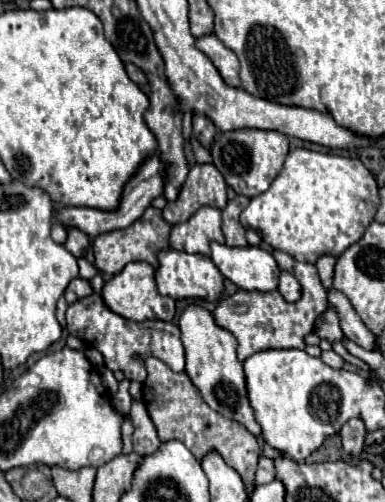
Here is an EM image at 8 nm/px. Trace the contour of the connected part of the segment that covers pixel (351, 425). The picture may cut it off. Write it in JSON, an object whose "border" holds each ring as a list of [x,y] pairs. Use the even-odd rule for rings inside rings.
{"border":[[[350,419],[350,421],[342,427],[340,437],[342,437],[342,447],[344,447],[344,451],[346,451],[350,457],[358,457],[358,455],[364,451],[364,437],[366,437],[366,429],[364,429],[362,419]]]}

